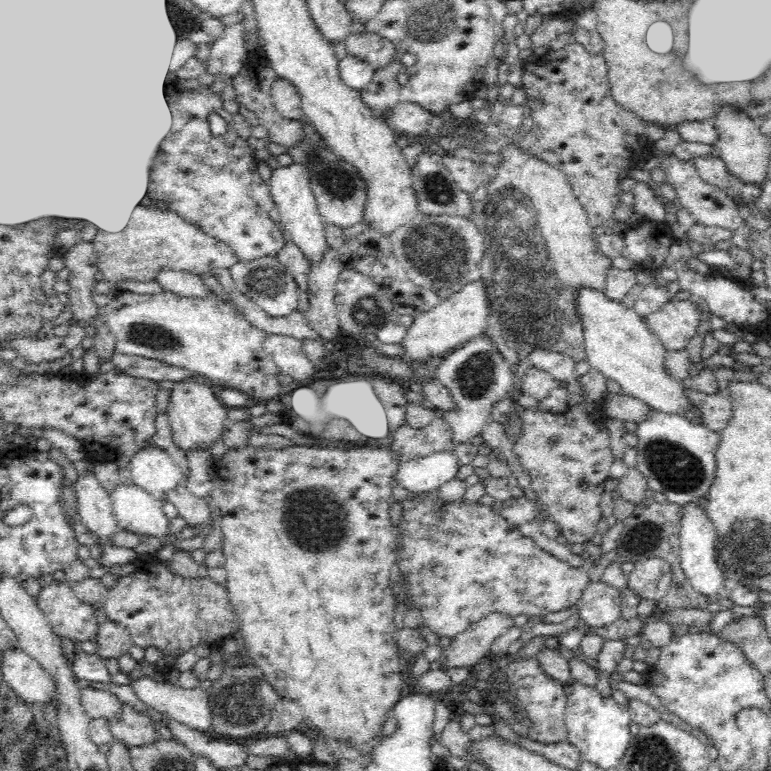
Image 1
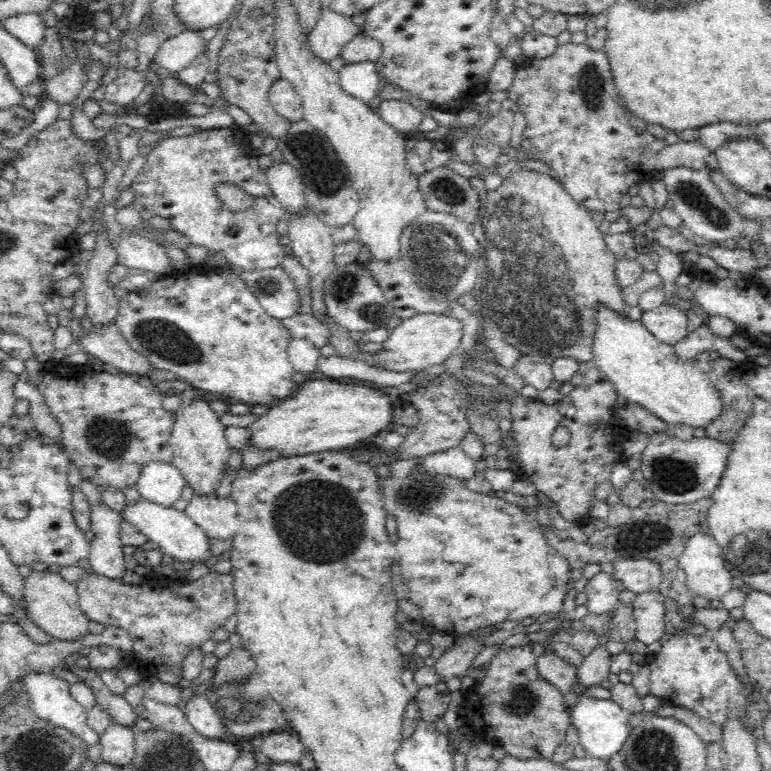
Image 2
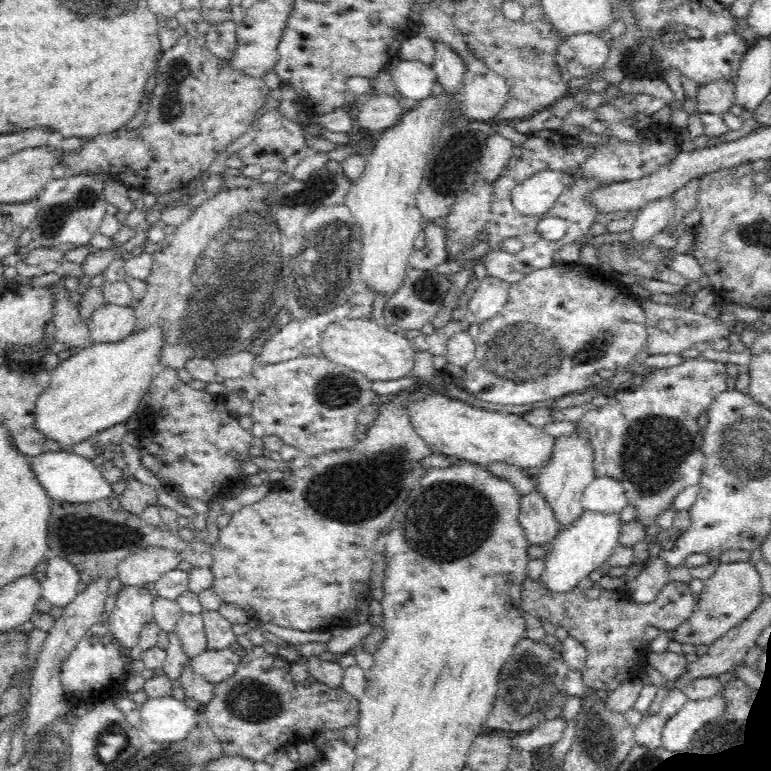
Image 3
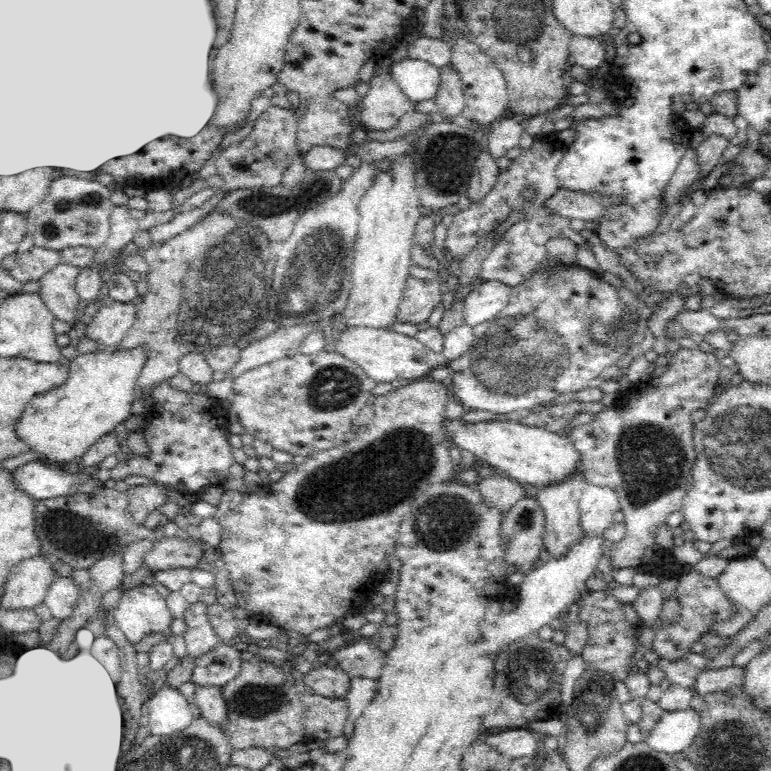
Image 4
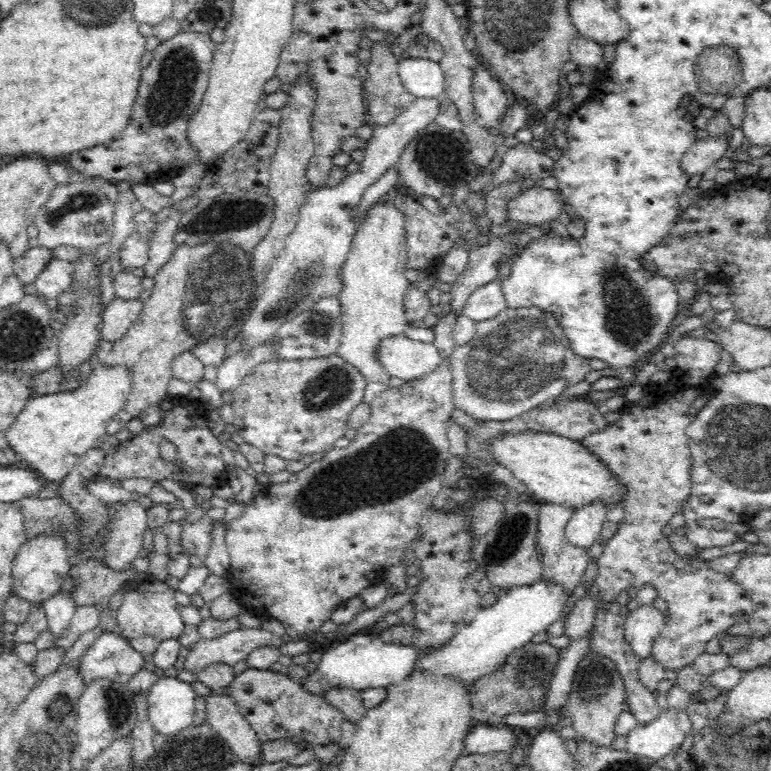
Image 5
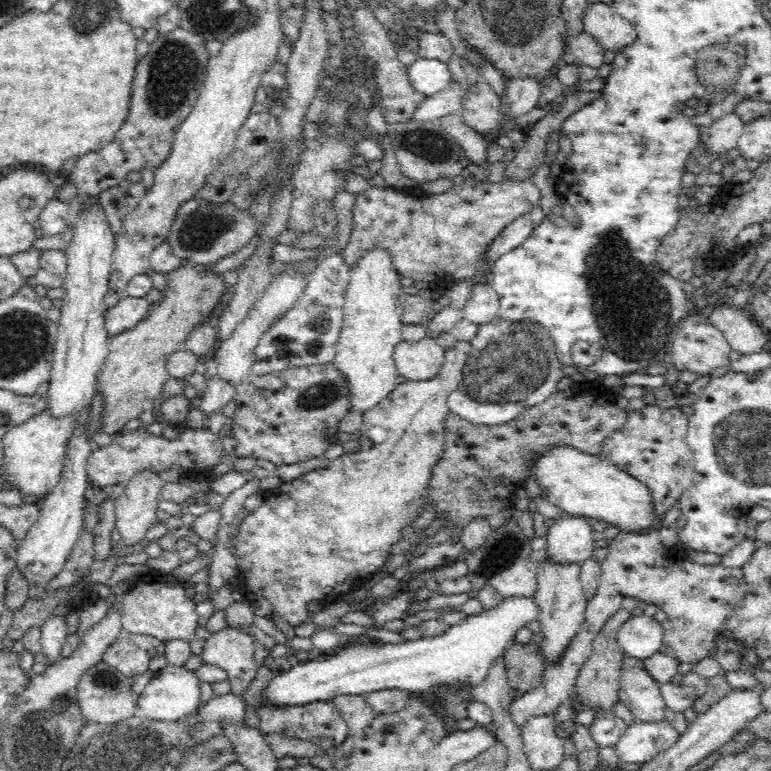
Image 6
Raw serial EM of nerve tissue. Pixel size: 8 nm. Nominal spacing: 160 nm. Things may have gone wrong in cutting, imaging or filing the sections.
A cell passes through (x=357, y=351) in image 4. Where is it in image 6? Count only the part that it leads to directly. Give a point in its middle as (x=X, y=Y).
(x=415, y=361)

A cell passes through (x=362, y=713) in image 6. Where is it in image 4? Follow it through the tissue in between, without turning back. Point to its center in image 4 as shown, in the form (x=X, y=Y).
(x=327, y=681)

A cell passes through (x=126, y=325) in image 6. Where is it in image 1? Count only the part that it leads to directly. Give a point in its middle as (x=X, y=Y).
(x=676, y=322)

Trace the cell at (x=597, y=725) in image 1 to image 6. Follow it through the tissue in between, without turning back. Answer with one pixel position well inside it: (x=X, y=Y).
(x=174, y=694)

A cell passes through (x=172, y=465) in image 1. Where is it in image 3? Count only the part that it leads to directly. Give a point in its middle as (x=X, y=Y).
(x=605, y=495)

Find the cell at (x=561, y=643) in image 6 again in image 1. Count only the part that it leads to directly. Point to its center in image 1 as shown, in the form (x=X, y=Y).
(x=196, y=417)

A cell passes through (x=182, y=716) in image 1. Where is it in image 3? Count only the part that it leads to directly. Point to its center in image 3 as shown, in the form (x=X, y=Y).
(x=551, y=732)

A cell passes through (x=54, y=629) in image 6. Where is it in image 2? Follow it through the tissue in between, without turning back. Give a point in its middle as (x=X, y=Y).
(x=701, y=559)

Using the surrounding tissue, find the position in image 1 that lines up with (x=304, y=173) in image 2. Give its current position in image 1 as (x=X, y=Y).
(x=304, y=173)

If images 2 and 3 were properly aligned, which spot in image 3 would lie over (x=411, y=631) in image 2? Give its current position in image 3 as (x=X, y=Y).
(x=359, y=631)

